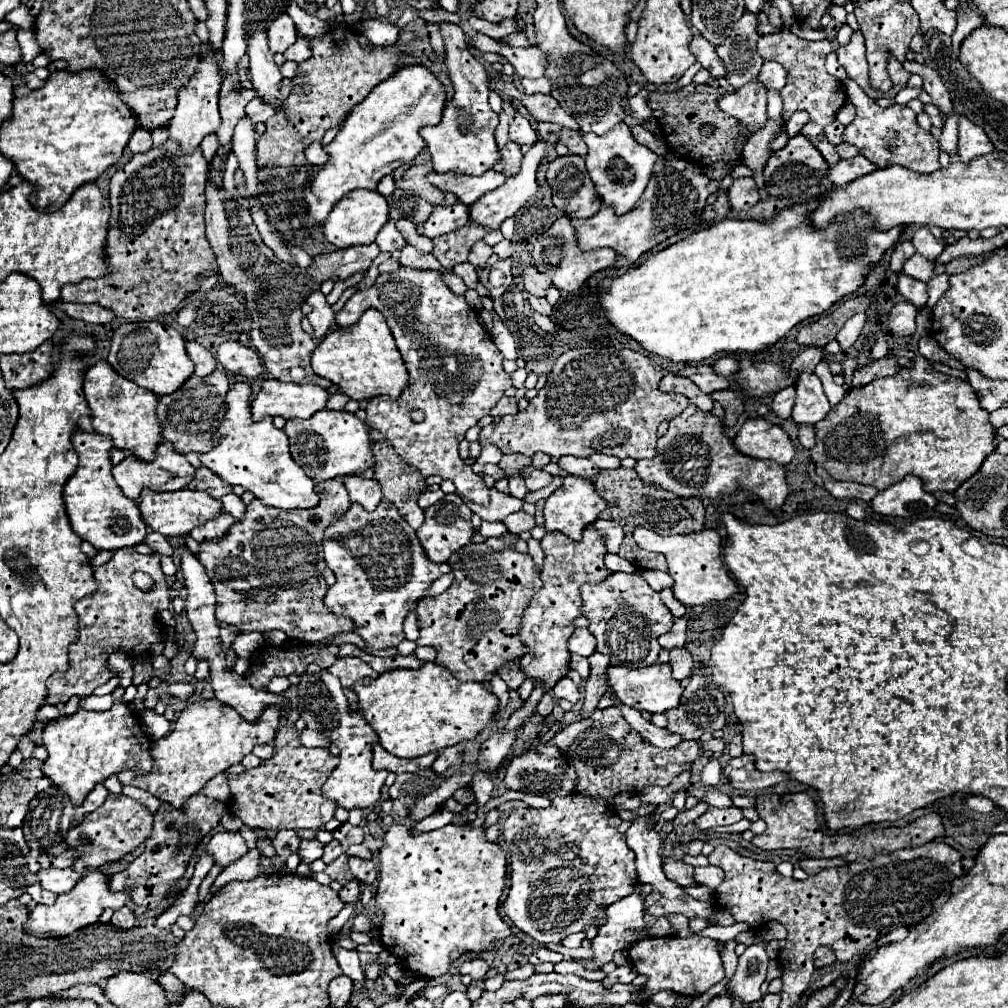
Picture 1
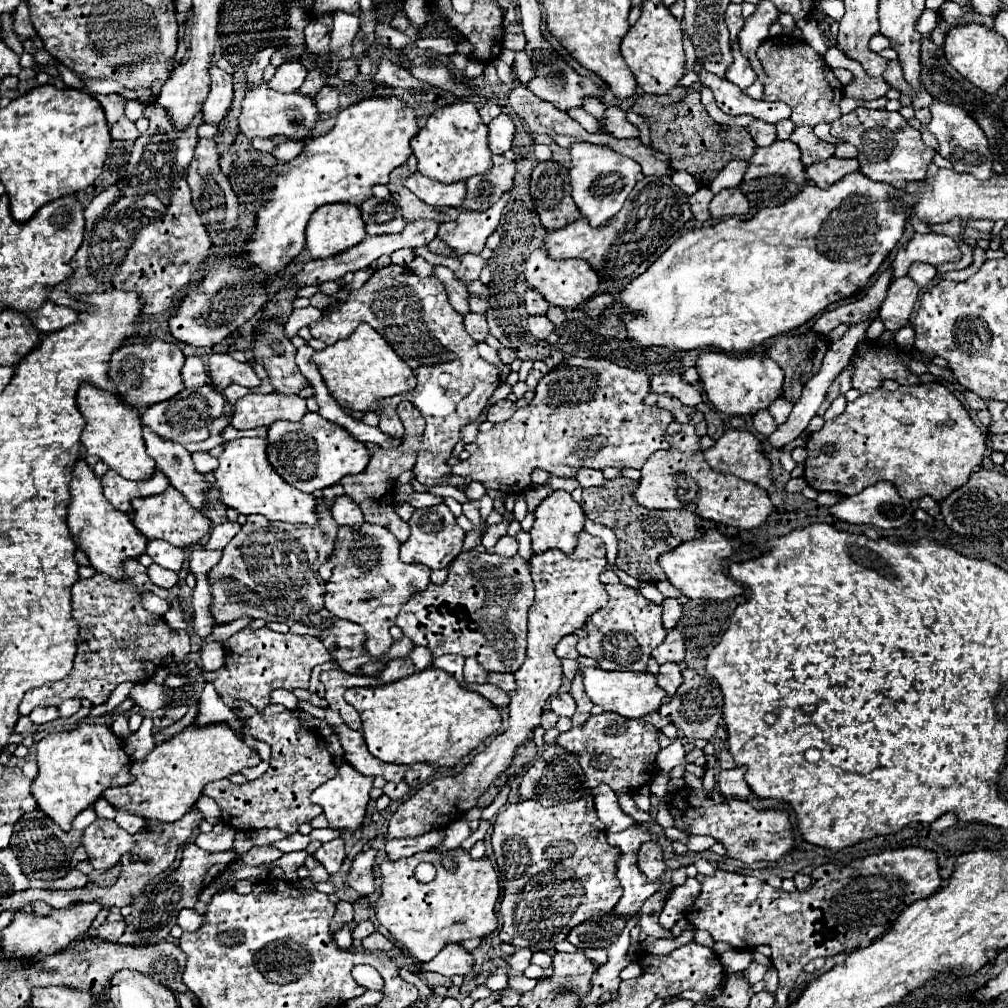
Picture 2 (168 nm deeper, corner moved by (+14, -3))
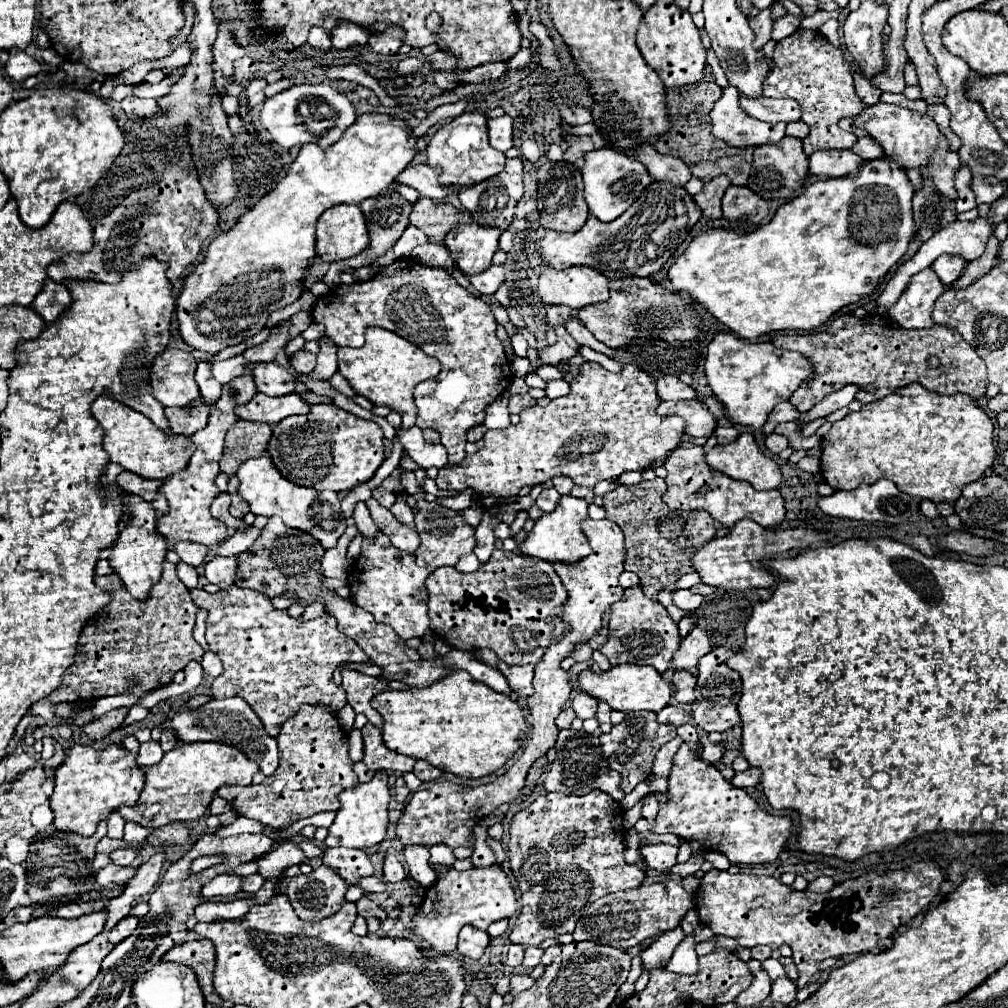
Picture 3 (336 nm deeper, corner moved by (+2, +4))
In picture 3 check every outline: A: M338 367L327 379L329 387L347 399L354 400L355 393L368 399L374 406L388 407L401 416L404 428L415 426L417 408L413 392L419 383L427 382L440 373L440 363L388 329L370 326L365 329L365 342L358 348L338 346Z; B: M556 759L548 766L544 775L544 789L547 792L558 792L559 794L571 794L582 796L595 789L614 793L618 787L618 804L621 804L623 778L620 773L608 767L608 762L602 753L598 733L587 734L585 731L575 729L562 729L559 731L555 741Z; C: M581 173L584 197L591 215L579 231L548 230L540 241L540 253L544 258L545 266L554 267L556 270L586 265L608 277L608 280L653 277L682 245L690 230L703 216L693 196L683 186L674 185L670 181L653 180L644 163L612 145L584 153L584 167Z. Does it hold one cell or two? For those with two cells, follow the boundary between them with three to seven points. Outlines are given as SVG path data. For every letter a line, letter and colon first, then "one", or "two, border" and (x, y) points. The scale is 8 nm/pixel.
A: two, border (337, 369), (346, 381), (355, 392)
B: one
C: two, border (653, 180), (630, 206), (610, 222), (604, 222), (591, 215)

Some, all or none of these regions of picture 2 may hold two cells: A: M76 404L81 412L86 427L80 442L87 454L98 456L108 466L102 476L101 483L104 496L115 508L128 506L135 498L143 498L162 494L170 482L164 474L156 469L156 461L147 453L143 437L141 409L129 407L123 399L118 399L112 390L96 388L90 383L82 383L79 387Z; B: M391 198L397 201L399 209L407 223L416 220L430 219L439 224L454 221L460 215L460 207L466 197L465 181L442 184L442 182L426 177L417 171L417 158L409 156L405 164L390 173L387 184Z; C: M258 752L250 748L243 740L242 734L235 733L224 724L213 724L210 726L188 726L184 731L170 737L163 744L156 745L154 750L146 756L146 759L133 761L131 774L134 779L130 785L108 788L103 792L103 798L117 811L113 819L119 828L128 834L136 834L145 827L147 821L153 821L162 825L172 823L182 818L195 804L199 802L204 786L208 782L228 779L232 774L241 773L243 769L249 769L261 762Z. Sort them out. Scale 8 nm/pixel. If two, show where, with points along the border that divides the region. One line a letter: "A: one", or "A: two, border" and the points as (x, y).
A: two, border (108, 469), (114, 469), (124, 477), (132, 480), (145, 479), (157, 471)
B: two, border (416, 171), (403, 182), (416, 196), (430, 205), (439, 207), (452, 206), (459, 209)
C: two, border (117, 811), (126, 810), (129, 813), (139, 815), (146, 821)

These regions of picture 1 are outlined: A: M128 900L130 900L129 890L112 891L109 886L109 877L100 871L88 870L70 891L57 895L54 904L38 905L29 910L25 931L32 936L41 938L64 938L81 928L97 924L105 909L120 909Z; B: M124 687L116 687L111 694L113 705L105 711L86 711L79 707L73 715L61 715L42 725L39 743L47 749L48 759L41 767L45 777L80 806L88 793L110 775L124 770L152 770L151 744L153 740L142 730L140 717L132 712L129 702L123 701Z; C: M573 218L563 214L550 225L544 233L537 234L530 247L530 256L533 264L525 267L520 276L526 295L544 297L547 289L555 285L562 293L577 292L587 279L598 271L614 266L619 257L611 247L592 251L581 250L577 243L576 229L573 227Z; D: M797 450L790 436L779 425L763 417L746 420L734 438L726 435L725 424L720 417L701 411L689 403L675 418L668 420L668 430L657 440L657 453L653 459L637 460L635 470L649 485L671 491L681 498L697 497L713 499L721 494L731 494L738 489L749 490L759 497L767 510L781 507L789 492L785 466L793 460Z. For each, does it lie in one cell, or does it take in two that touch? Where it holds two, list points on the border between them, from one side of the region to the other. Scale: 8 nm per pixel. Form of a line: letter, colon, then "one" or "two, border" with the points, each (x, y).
A: one
B: one
C: two, border (533, 264), (543, 273), (553, 284)
D: two, border (733, 438), (733, 444), (741, 452), (756, 458), (770, 458), (784, 466)

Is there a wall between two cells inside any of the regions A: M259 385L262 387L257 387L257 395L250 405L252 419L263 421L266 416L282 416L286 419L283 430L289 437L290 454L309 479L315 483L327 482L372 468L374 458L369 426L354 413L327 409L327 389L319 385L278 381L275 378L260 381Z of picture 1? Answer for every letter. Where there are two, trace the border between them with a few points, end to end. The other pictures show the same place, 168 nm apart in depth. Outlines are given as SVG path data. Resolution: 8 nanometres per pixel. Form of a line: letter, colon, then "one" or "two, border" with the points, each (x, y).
A: two, border (325, 408), (321, 408), (304, 419), (295, 417), (286, 420)

